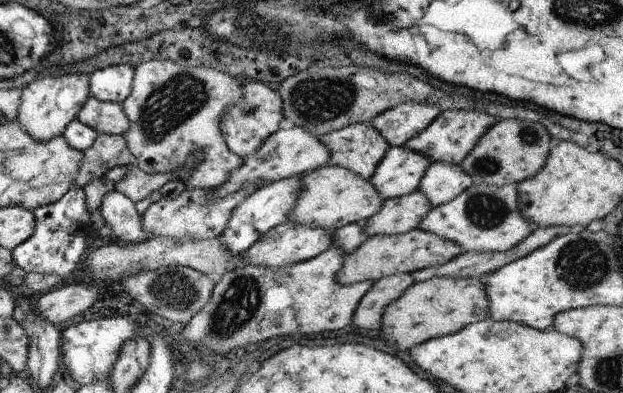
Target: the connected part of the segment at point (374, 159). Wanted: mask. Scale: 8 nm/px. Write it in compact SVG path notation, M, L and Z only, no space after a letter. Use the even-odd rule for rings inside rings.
M357 123L321 137L331 152L329 165L344 169L369 180L391 146L371 124Z

